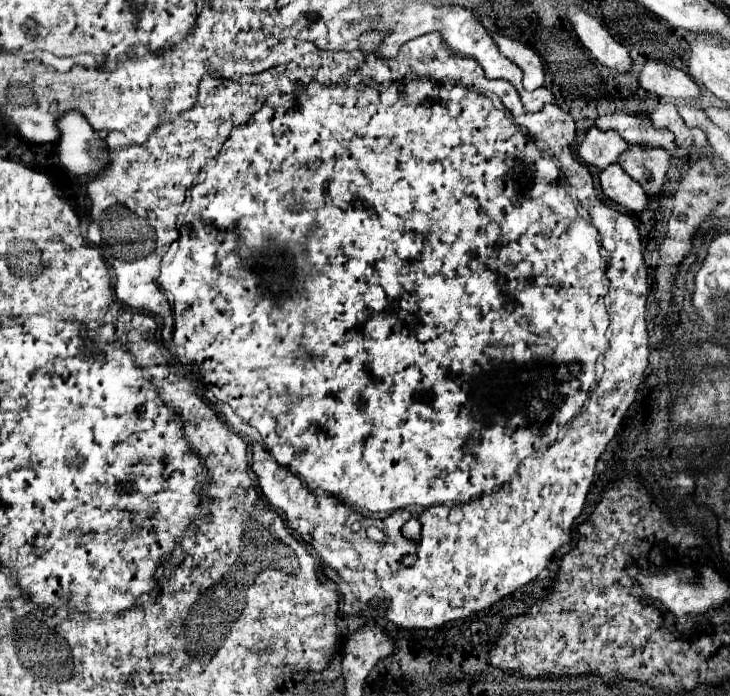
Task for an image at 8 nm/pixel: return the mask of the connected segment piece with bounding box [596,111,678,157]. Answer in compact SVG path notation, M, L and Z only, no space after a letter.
M610 113L606 117L596 119L596 127L602 131L616 131L630 145L640 147L664 147L672 157L676 155L674 135L666 129L656 129L648 117L634 117L628 113Z

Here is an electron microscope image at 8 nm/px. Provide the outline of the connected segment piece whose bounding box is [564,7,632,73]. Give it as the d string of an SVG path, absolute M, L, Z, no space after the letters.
M564 7L570 23L576 29L578 39L584 43L584 47L590 49L590 53L606 67L618 71L618 73L630 73L632 59L624 45L612 39L612 35L602 27L600 21L596 21L592 15L588 15L580 7Z

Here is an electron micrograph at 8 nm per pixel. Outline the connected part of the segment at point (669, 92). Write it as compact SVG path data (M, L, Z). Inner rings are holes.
M648 59L640 75L640 87L666 99L682 99L682 101L698 101L700 87L686 75L682 69L676 69L668 63Z

